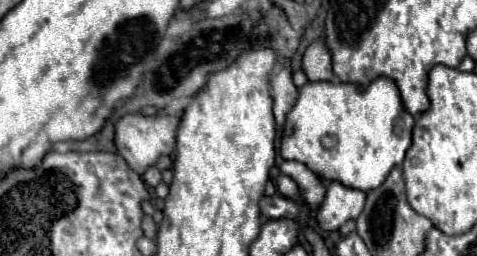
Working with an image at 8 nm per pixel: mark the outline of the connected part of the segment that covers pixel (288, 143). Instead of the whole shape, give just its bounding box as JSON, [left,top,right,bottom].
[280,78,414,190]

